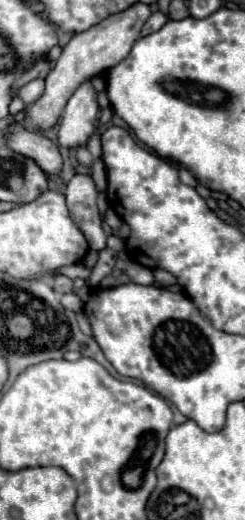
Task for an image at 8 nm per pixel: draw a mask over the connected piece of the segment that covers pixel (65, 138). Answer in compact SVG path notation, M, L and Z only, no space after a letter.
M86 80L78 86L78 90L72 94L72 98L64 108L58 142L66 148L86 144L94 130L94 120L98 112L100 112L100 106L98 106L96 90L92 82Z

